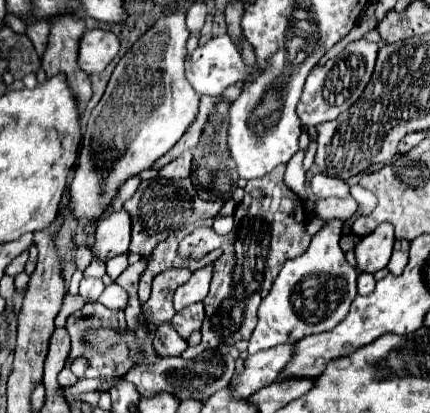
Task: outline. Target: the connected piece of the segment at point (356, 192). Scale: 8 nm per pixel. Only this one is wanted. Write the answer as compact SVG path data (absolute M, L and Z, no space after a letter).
M353 185L353 187L351 187L351 195L353 195L353 197L357 199L357 203L359 203L357 213L361 213L363 217L369 215L369 213L375 209L375 205L377 205L377 199L375 199L367 189L363 189L363 187L359 187L359 185Z

